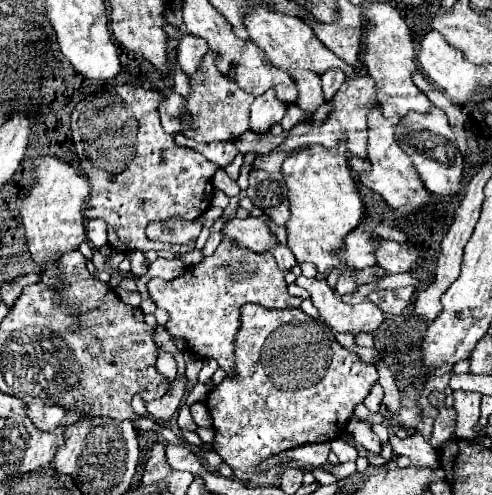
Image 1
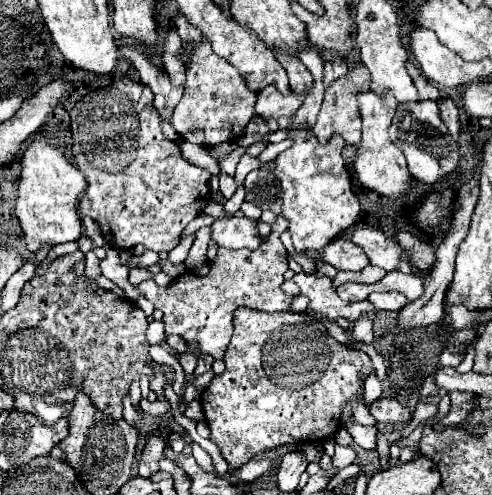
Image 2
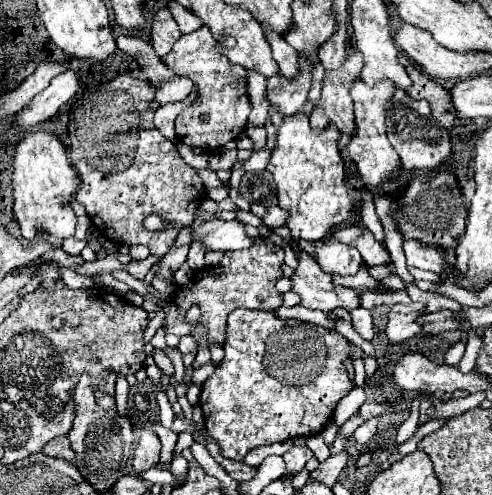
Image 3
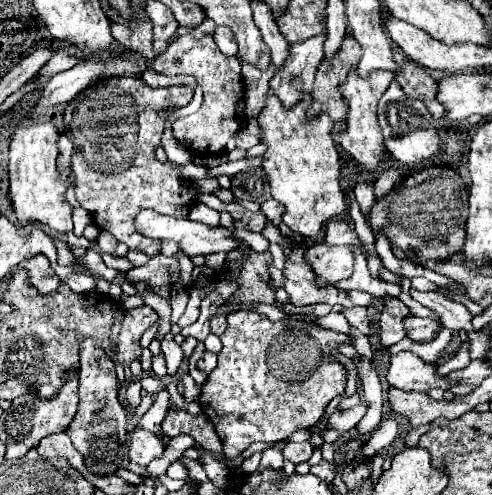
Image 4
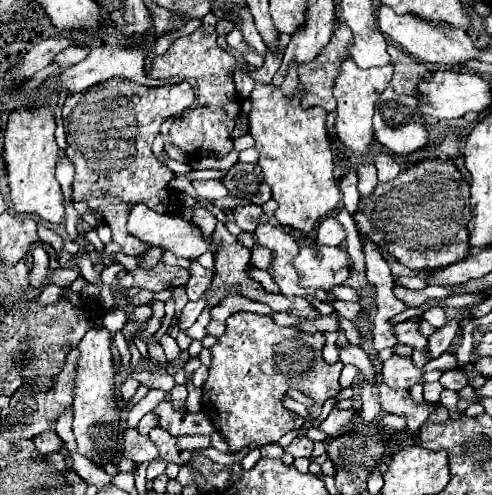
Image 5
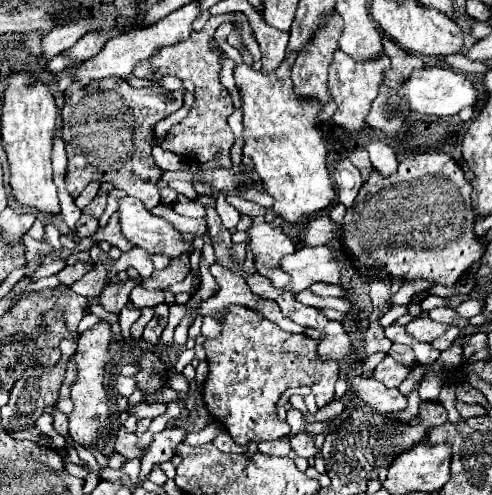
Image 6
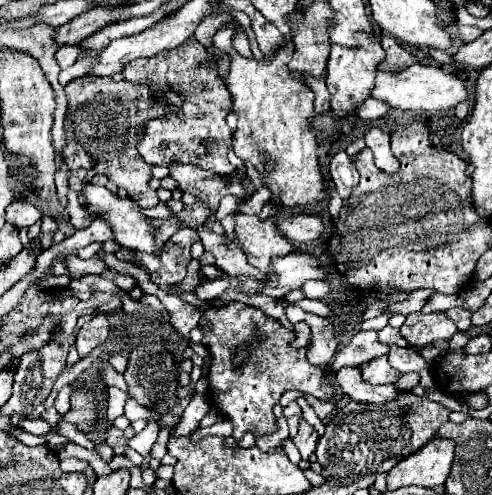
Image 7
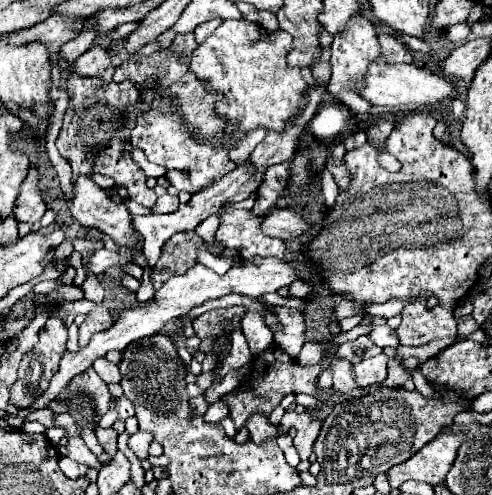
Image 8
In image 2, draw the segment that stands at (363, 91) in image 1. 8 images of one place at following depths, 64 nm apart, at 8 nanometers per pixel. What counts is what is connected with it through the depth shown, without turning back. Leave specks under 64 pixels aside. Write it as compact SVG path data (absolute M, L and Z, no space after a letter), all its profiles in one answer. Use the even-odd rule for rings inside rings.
M352 62L348 74L340 76L338 80L334 80L328 86L328 90L324 94L324 100L322 100L322 108L320 108L318 118L316 118L316 124L312 128L314 136L320 142L328 142L328 138L334 132L338 132L338 134L344 136L346 142L358 146L358 142L360 142L360 126L362 124L360 124L360 112L358 112L358 102L356 102L354 94L360 92L360 90L368 90L368 86L370 86L370 76L368 76L368 70L366 70L366 66L362 62ZM282 140L282 142L278 142L278 144L268 144L268 148L258 156L258 160L262 162L262 164L266 164L266 162L272 162L280 152L284 152L286 148L290 148L290 140Z

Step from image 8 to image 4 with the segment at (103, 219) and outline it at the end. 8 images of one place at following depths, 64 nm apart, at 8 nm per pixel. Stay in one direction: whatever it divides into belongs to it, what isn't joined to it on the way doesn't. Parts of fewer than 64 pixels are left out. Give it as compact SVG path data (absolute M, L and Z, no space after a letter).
M140 210L136 220L134 220L134 228L136 232L140 232L142 236L154 238L154 240L174 240L180 248L180 252L184 252L186 256L198 256L198 254L212 254L212 252L230 252L236 248L234 236L218 226L218 228L210 228L206 224L200 222L192 222L188 218L174 218L174 216L162 216L158 212L152 210Z

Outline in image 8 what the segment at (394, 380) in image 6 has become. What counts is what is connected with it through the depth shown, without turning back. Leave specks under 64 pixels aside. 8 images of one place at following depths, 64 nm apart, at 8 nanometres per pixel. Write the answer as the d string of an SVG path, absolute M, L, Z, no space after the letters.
M378 354L374 358L368 358L364 362L352 364L352 372L356 376L356 382L360 386L372 386L386 378L386 362L388 358L384 354Z

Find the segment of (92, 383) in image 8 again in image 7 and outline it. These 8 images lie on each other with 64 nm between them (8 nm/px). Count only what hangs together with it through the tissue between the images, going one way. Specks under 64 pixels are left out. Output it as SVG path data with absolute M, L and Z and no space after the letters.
M128 398L128 400L126 400L126 406L124 406L124 416L126 416L128 420L140 420L140 418L150 416L150 410L144 408L144 406L140 406L136 400Z

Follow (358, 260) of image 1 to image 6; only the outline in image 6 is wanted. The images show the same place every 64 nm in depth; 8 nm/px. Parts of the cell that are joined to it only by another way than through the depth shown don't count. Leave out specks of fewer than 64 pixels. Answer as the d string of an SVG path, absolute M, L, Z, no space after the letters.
M304 246L290 256L284 256L280 268L290 276L286 292L300 292L314 282L338 284L340 282L340 268L336 260L336 252L328 246Z

